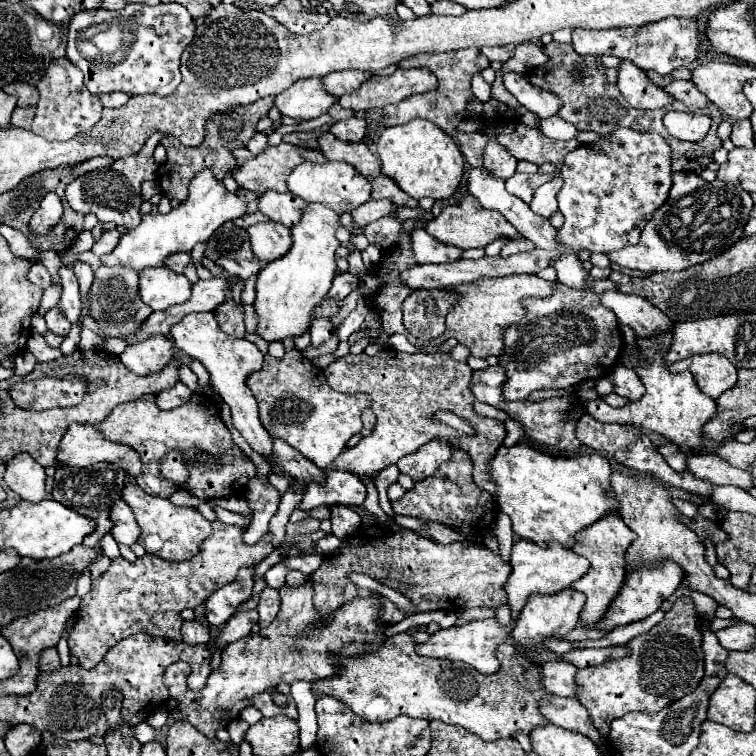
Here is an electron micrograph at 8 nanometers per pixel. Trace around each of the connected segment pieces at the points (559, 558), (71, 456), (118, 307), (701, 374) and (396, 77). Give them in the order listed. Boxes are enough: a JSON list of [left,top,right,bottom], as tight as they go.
[[504,540,590,623],[58,424,140,476],[90,266,152,336],[670,352,738,398],[340,68,436,110]]

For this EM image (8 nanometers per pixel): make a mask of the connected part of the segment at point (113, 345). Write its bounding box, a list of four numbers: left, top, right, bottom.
[102,338,127,356]

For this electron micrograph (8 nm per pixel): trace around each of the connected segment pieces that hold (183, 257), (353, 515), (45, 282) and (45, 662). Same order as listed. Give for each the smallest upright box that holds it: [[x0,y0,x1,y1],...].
[[166,252,192,274],[330,506,362,538],[28,262,51,289],[40,648,60,672]]

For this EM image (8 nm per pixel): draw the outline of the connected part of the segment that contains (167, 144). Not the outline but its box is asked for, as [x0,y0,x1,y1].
[158,98,274,202]

